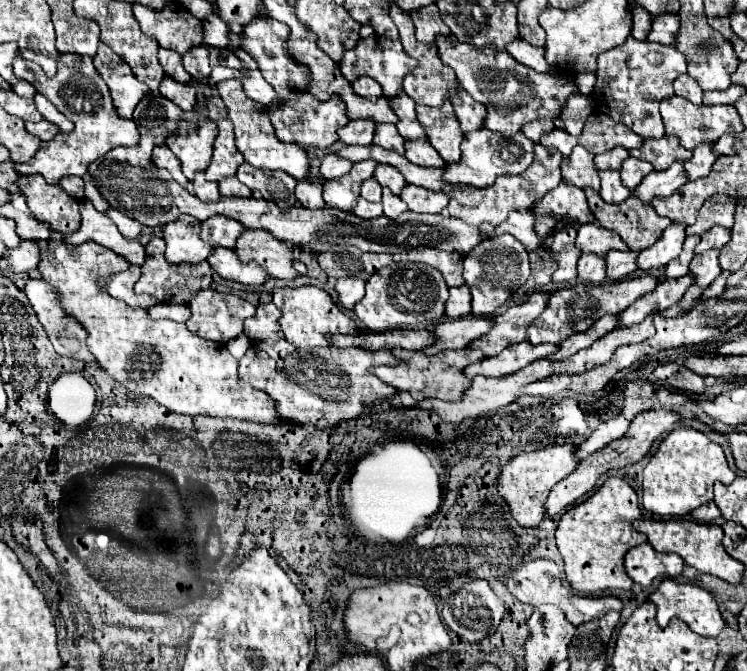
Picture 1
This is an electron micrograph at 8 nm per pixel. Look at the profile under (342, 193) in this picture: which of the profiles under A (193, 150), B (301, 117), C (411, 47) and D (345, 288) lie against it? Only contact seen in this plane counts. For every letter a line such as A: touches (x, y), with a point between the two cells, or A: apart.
A: apart
B: apart
C: apart
D: apart

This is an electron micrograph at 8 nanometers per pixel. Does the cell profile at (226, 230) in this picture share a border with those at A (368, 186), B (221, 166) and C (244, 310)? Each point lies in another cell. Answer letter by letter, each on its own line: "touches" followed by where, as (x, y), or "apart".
A: apart
B: apart
C: apart

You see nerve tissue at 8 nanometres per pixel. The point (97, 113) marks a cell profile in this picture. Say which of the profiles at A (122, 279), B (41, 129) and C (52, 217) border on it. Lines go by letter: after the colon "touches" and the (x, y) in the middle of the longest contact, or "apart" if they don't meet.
A: apart
B: touches (51, 139)
C: touches (41, 176)

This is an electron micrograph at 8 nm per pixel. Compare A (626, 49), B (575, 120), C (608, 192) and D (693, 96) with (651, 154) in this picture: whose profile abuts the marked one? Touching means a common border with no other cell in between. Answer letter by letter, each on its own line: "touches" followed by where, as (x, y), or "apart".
A: touches (654, 138)
B: apart
C: apart
D: apart

